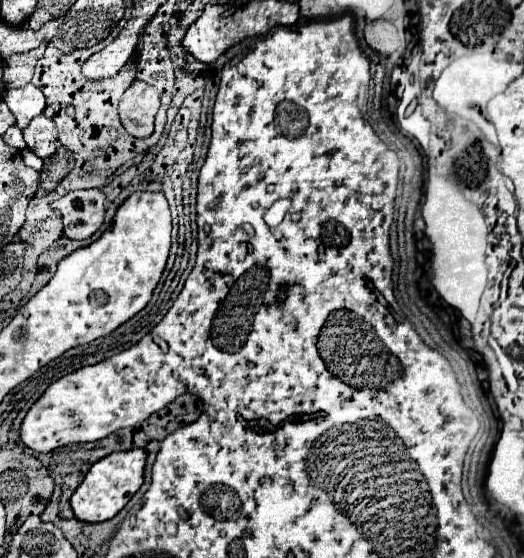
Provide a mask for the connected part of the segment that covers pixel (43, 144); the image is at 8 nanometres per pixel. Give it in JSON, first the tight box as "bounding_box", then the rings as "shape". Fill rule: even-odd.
{"bounding_box":[23,116,57,158],"shape":[[[47,116],[33,118],[31,124],[23,130],[23,138],[39,158],[49,158],[57,148],[57,128]]]}

